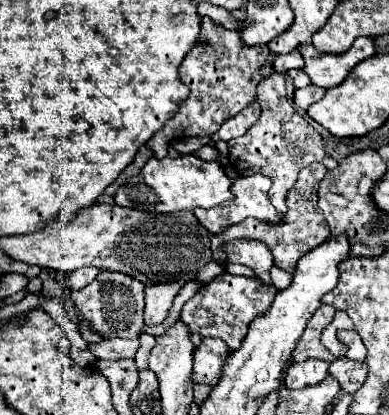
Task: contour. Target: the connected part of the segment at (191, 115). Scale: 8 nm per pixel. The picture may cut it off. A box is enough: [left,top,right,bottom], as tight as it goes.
[150,17,270,151]

